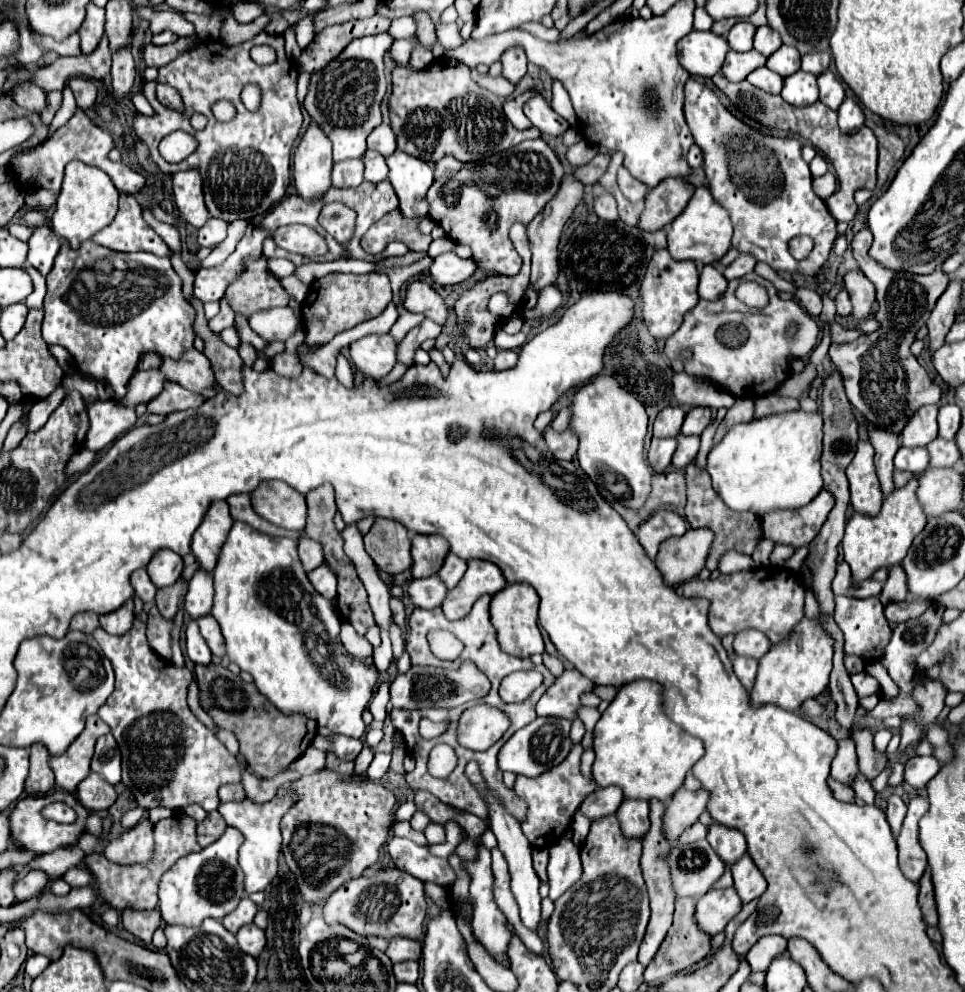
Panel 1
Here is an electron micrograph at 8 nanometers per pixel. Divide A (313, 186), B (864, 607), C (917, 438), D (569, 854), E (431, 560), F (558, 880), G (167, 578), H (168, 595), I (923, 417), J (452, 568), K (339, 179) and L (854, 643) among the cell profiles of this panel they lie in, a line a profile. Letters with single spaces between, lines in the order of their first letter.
A
B L
C I
D F
E
G
H
J
K

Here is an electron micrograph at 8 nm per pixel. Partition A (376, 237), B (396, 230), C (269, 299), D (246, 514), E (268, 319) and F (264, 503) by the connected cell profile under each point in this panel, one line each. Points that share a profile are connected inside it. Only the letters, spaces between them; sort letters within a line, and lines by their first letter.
A B
C
D
E
F

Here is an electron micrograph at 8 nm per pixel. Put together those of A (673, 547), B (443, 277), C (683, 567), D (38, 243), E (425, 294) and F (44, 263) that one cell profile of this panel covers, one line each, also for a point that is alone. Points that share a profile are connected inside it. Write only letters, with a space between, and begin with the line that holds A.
A C
B
D F
E

